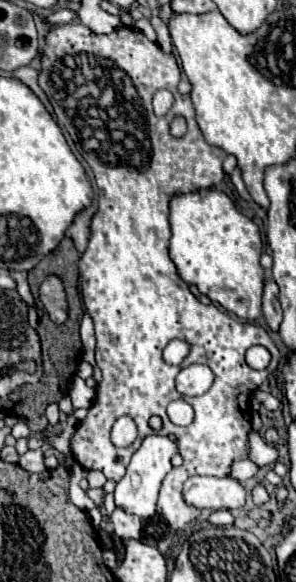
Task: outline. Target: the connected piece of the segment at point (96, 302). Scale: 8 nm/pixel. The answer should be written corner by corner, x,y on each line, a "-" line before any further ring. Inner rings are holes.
68,23
68,25
56,25
56,27
50,29
50,31
46,33
46,37
44,37
44,49
42,49
42,57
40,57
38,85
40,85
42,91
48,95
50,103
52,103
52,107
54,107
54,113
56,113
58,123
70,133
70,137
72,137
76,149
78,149
78,153
80,153
80,155
86,159
86,163
92,167
94,177
96,177
96,185
98,185
98,189
100,189
100,193
98,193
98,209
96,209
96,213
94,213
94,217
92,217
92,223
90,223
88,247
86,247
86,251
84,251
84,255
82,255
84,265
86,265
86,273
82,273
82,299
84,299
84,309
86,309
86,313
88,313
88,315
92,317
92,321
94,321
94,331
96,331
96,363
98,363
98,367
100,367
100,371
102,371
102,381
100,381
100,385
98,385
96,399
94,399
92,407
88,409
86,419
78,423
78,427
76,427
76,431
74,431
74,435
72,435
70,449
72,449
74,459
76,459
84,469
98,469
98,471
102,471
102,473
106,475
106,479
120,481
120,479
124,477
124,473
126,473
126,465
128,465
128,461
130,461
130,455
138,449
138,445
140,445
140,441
142,441
144,437
148,437
148,435
152,435
152,433
158,433
158,435
174,435
174,437
178,439
180,455
184,457
184,463
182,463
182,467
176,467
176,469
170,471
170,477
164,479
162,489
160,489
160,497
158,497
158,513
168,521
168,525
170,525
172,529
182,529
188,521
192,521
192,519
196,519
196,517
200,515
200,509
190,509
190,507
182,501
182,485
184,485
184,481
186,481
190,475
226,477
226,475
230,473
230,463
246,457
246,441
248,441
250,415
252,415
252,413
250,413
250,397
248,397
248,393
250,393
252,389
258,389
258,387
266,381
266,377
276,369
276,365
278,365
278,361
280,361
280,351
278,351
278,347
274,345
274,341
270,339
270,335
268,335
266,329
262,329
262,327
256,325
256,323
232,319
228,313
220,311
220,309
214,307
214,305
202,305
202,303
190,293
188,285
180,279
180,275
178,275
178,271
176,271
176,265
174,265
172,259
168,257
168,239
170,239
170,227
168,227
168,199
170,199
170,195
174,195
174,193
188,193
188,191
194,191
194,189
204,189
204,187
214,187
214,185
218,185
218,183
224,179
222,163
224,163
224,159
226,159
226,151
224,151
224,149
206,143
206,139
202,137
202,131
200,131
200,127
198,127
198,123
196,123
196,115
194,115
192,101
190,101
188,95
178,93
178,89
176,89
178,81
180,81
180,67
178,67
174,55
166,55
156,43
152,43
142,31
138,31
138,29
134,29
134,27
118,27
118,29
114,29
114,31
108,33
108,35
96,35
92,29
88,29
88,27
82,25
82,23
-
158,89
168,89
168,91
174,95
174,105
172,105
172,109
168,111
166,117
156,117
154,111
152,111
152,95
154,95
-
174,117
184,117
184,119
186,119
188,131
186,131
184,137
174,137
174,135
170,133
170,123
174,121
-
176,337
188,341
188,343
192,345
192,351
190,351
190,355
188,355
178,367
172,367
172,365
166,365
166,363
164,363
164,359
162,359
162,349
166,347
166,343
168,343
170,339
176,339
-
252,345
264,345
264,347
272,353
272,361
270,361
270,365
268,365
264,371
256,371
256,369
248,367
246,361
244,361
244,353
246,353
-
192,363
208,365
208,367
214,371
214,383
212,383
210,391
204,393
204,395
200,395
200,397
184,397
184,395
180,395
180,393
176,391
176,385
174,385
174,379
176,379
176,375
180,373
180,369
184,369
184,367
188,367
188,365
192,365
-
174,399
184,399
186,403
192,405
192,409
194,409
194,413
196,413
192,425
188,425
188,427
178,427
178,425
172,425
172,423
170,423
170,419
166,417
166,405
168,405
170,401
174,401
-
122,415
132,417
132,419
136,421
136,425
138,425
138,437
136,437
136,441
134,441
128,449
118,449
118,447
110,441
110,429
112,429
114,421
116,421
118,417
122,417
-
152,415
158,415
158,417
162,419
162,429
154,431
154,429
150,427
150,417
152,417

